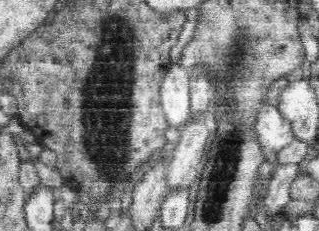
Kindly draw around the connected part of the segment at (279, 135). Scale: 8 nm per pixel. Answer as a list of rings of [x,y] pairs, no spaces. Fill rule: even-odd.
[[[269,104],[260,110],[256,131],[260,135],[260,143],[267,150],[279,151],[297,139],[288,117],[278,107]]]

